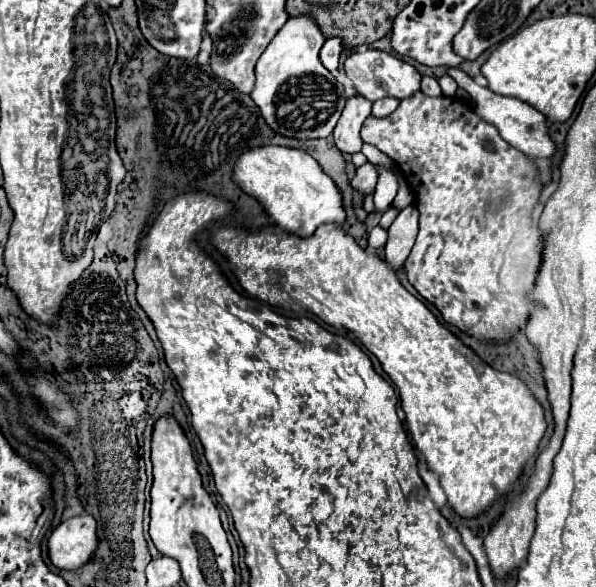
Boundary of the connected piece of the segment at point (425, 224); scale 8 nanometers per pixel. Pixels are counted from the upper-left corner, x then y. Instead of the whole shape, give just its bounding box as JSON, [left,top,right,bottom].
[361,91,541,341]

